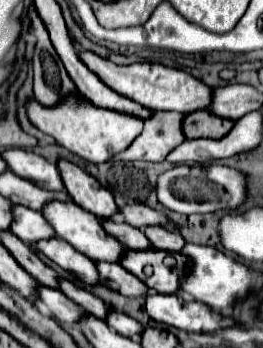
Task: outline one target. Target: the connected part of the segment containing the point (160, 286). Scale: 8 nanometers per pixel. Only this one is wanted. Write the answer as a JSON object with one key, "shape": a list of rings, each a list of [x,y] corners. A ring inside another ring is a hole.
{"shape":[[[155,248],[125,250],[119,264],[151,290],[161,294],[177,292],[179,278],[189,270],[189,260],[183,254],[171,254]]]}

